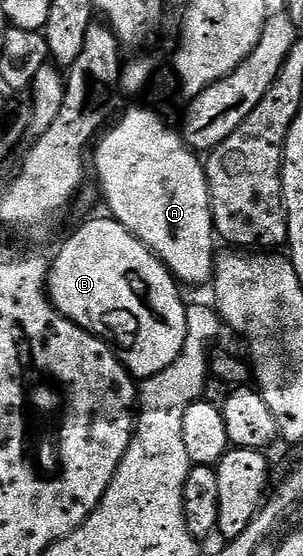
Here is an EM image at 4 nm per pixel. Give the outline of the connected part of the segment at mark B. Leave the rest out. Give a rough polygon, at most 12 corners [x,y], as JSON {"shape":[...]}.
{"shape":[[109,216],[49,262],[54,308],[135,379],[184,347],[179,282]]}

